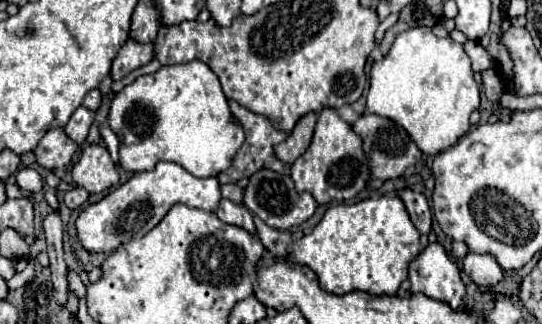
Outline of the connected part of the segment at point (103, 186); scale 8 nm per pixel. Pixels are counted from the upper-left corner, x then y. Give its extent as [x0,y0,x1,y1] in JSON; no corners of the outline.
[72,144,120,194]

